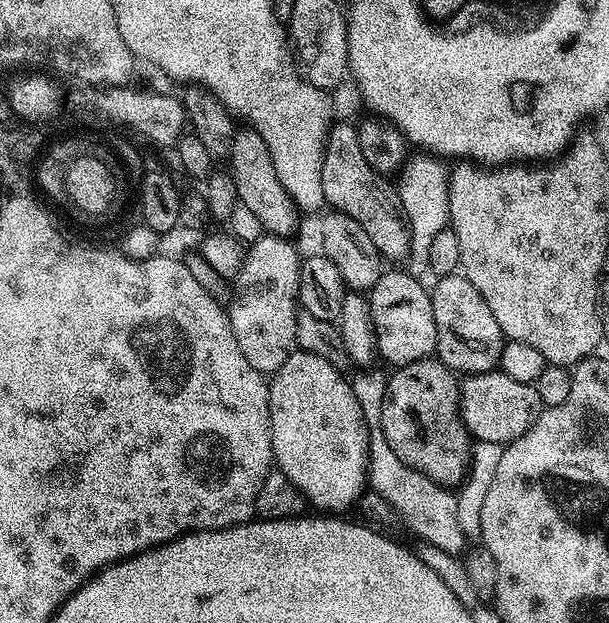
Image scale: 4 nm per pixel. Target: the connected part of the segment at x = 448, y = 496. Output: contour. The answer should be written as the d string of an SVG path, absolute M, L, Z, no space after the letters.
M378 429L370 432L367 441L367 469L370 490L380 495L392 512L407 522L408 529L420 535L424 544L431 544L456 556L464 550L465 536L461 533L461 525L457 525L456 492L433 482L425 473L405 465L405 461L401 461L401 457L389 449L389 441L385 441L383 432Z

